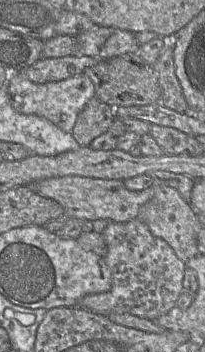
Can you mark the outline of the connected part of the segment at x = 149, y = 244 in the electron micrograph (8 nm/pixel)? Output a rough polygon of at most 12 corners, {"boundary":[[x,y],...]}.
{"boundary":[[138,219],[110,222],[111,289],[72,307],[154,321],[186,265]]}

